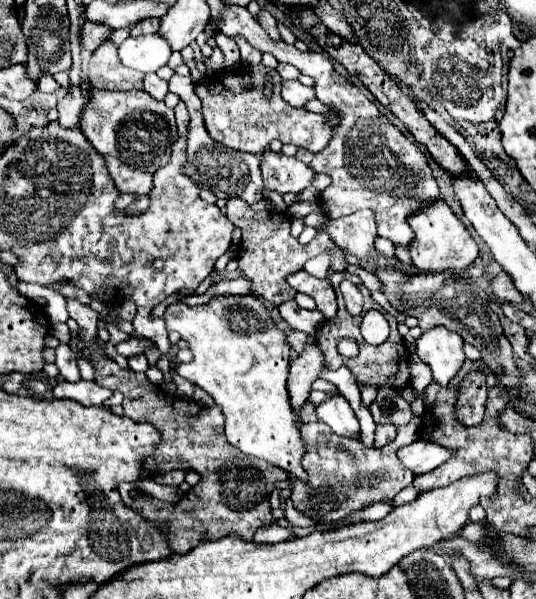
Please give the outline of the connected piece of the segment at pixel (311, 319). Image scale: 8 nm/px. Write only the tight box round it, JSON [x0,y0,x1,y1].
[279,300,325,336]

